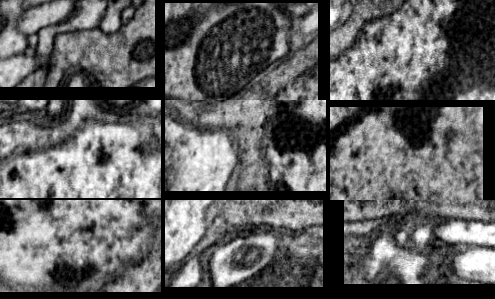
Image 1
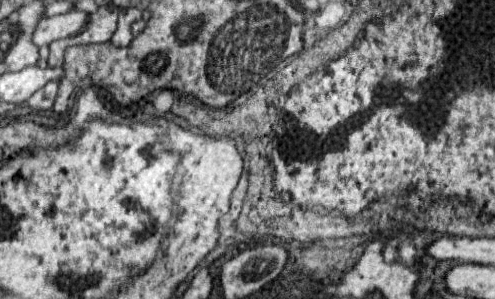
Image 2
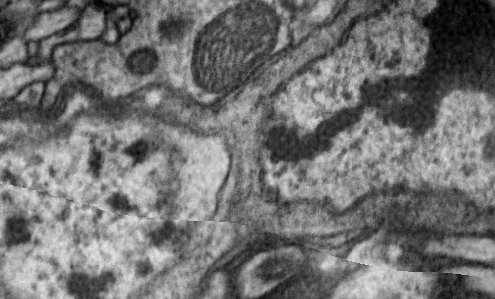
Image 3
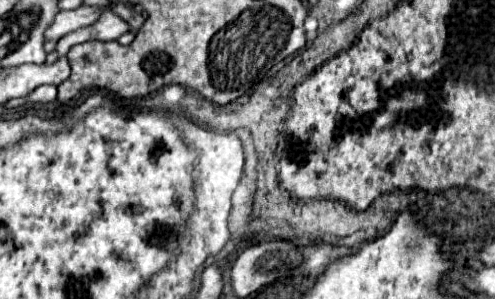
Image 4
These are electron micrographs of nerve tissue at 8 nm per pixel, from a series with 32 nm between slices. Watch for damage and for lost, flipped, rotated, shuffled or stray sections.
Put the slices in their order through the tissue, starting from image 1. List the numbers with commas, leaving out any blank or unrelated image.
1, 2, 3, 4

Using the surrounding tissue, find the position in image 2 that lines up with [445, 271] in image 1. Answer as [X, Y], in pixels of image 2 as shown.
[432, 287]

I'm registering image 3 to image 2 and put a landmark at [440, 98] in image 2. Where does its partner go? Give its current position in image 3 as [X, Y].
[427, 96]

